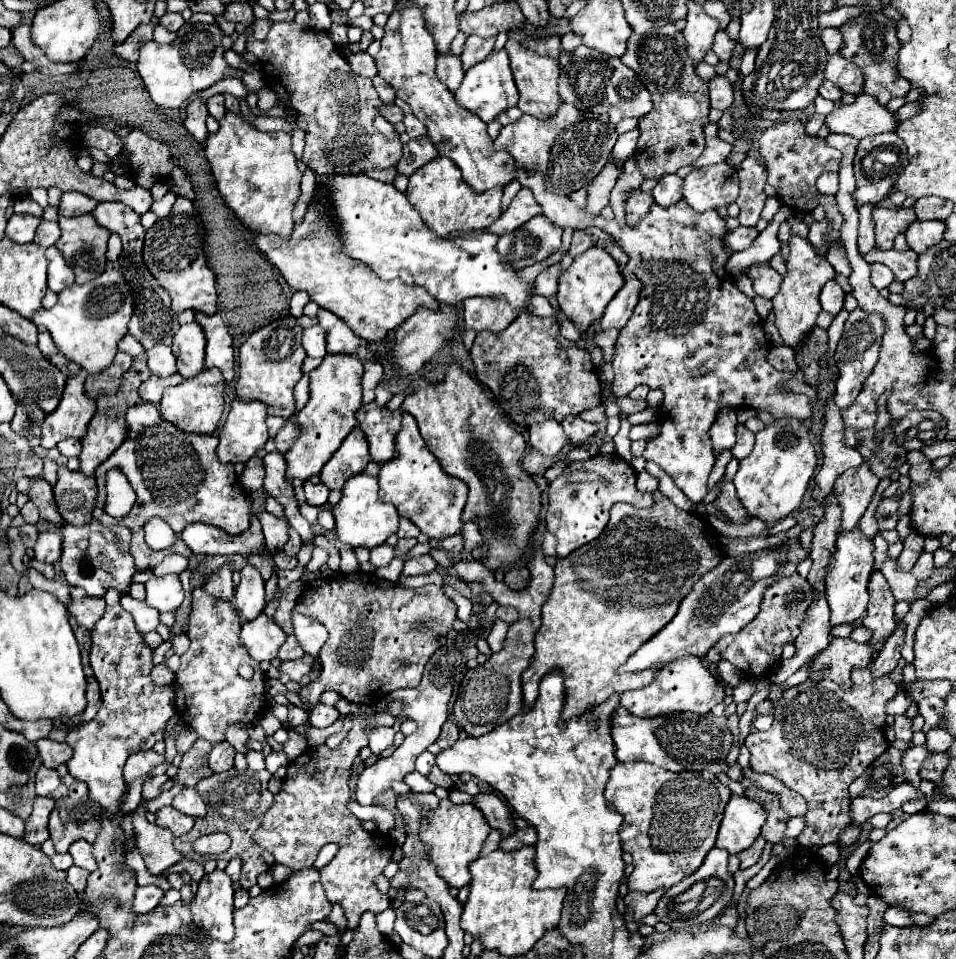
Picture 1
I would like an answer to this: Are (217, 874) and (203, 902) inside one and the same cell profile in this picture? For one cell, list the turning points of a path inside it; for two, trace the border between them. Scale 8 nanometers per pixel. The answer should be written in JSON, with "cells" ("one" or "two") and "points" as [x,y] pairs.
{"cells":"one","points":[[212,899]]}

